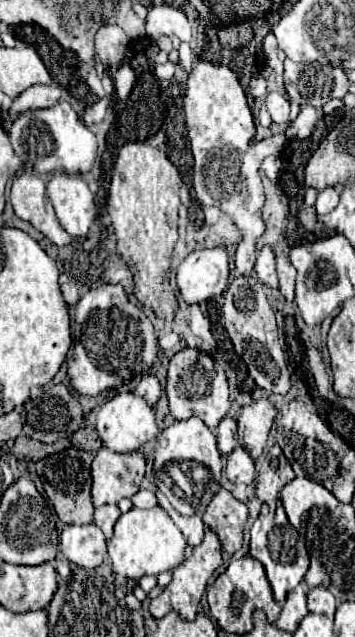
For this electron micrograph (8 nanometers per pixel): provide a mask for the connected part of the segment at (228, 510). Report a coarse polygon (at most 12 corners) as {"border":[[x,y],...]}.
{"border":[[220,489],[204,511],[204,523],[226,553],[242,547],[248,507]]}

